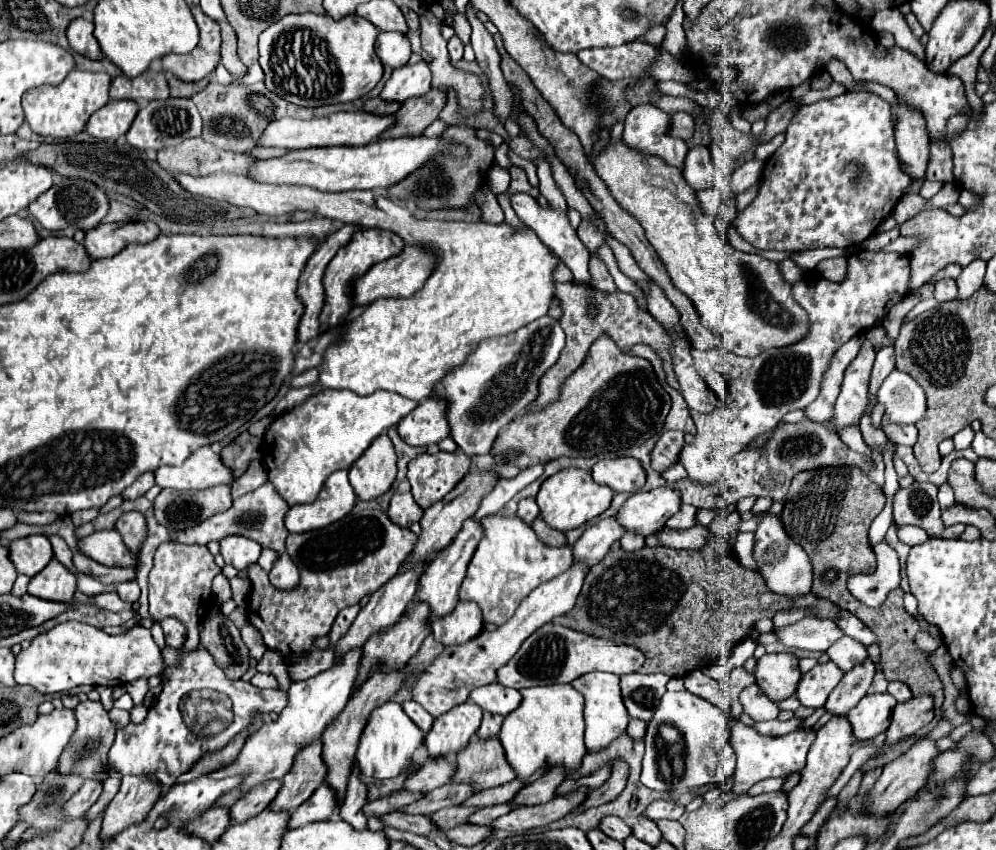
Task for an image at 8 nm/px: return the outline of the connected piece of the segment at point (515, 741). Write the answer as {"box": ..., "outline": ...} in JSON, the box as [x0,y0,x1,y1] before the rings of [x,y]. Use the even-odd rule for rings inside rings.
{"box":[500,685,586,779],"outline":[[[544,685],[520,689],[522,703],[508,713],[502,723],[500,741],[506,751],[508,763],[520,779],[528,779],[542,765],[564,765],[568,771],[580,767],[586,753],[584,747],[584,697],[572,685]]]}

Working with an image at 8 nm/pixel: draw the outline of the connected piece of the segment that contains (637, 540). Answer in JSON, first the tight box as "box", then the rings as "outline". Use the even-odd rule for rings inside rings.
{"box":[620,533,644,551],"outline":[[[624,533],[622,539],[620,539],[620,545],[624,551],[636,551],[644,545],[644,539],[640,535],[630,535],[630,533]]]}

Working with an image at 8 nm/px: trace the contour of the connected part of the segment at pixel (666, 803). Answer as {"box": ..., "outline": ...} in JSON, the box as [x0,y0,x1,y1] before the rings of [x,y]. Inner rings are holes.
{"box":[644,799,686,821],"outline":[[[658,799],[644,811],[644,815],[654,821],[660,821],[660,819],[680,819],[684,811],[686,811],[684,805],[678,805],[672,799]]]}

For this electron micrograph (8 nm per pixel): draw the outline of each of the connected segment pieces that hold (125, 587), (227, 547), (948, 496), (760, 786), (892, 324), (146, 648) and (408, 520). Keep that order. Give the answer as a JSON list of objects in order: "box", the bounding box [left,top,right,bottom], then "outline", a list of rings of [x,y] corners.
[{"box":[116,581,140,603],"outline":[[[128,581],[128,583],[116,585],[116,593],[120,595],[122,601],[134,603],[134,601],[138,601],[138,597],[140,597],[140,587],[138,587],[136,581]]]},{"box":[220,535,262,571],"outline":[[[230,535],[220,541],[220,553],[222,553],[224,561],[234,565],[240,571],[244,567],[248,567],[250,563],[258,561],[260,549],[262,547],[258,547],[258,543],[254,543],[254,539],[246,539],[242,535]]]},{"box":[938,485,956,509],"outline":[[[940,485],[940,493],[938,493],[938,501],[940,501],[940,509],[946,509],[946,507],[950,507],[950,505],[954,505],[956,501],[954,501],[954,493],[952,493],[952,489],[950,489],[950,485]]]},{"box":[748,779,782,795],"outline":[[[766,779],[756,783],[754,787],[750,787],[748,795],[760,795],[760,793],[770,793],[770,791],[780,791],[782,789],[782,779]]]},{"box":[882,295,918,339],"outline":[[[908,295],[902,303],[894,305],[894,307],[892,307],[892,311],[888,311],[888,315],[886,315],[886,319],[882,321],[882,325],[884,325],[884,329],[888,331],[888,335],[890,335],[892,339],[896,339],[896,337],[898,337],[898,331],[900,331],[900,325],[902,325],[904,315],[906,315],[906,313],[916,305],[916,303],[918,303],[918,299]]]},{"box":[14,621,164,693],"outline":[[[68,621],[48,633],[38,635],[28,649],[16,655],[14,679],[18,685],[32,685],[40,693],[70,691],[78,685],[124,685],[140,677],[160,677],[164,673],[162,651],[148,629],[136,625],[124,635],[108,635],[96,627]]]},{"box":[388,493,422,527],"outline":[[[394,493],[394,497],[390,499],[388,517],[400,527],[410,527],[420,521],[422,507],[414,501],[412,493]]]}]

